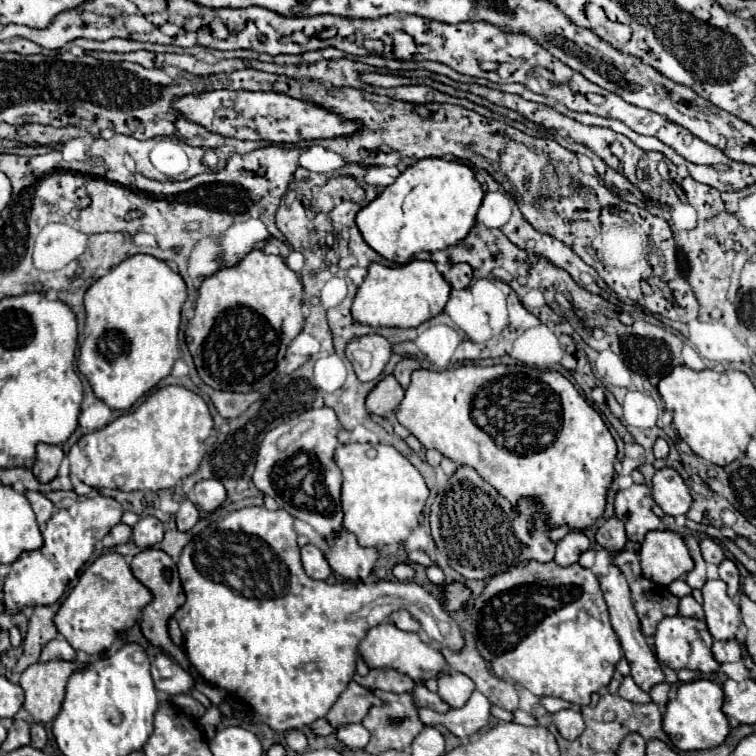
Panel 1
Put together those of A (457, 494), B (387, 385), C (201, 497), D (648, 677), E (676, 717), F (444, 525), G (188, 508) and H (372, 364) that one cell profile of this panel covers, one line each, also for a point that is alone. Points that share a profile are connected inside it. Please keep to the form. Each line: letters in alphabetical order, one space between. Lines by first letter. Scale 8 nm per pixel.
A F
B
C
D
E
G
H

